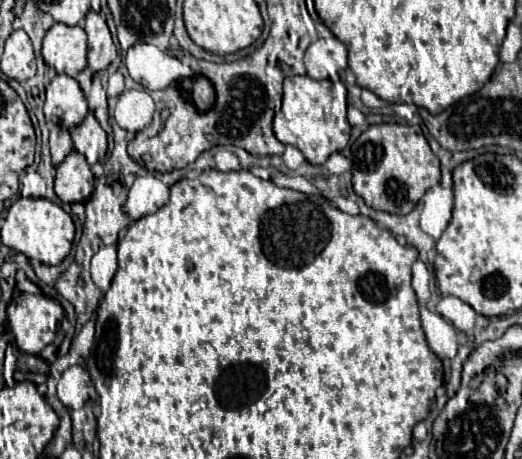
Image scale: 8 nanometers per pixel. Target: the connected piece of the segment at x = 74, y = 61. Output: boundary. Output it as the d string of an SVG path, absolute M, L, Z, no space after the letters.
M53 24L43 38L45 64L59 74L77 76L87 66L87 34L81 26Z

